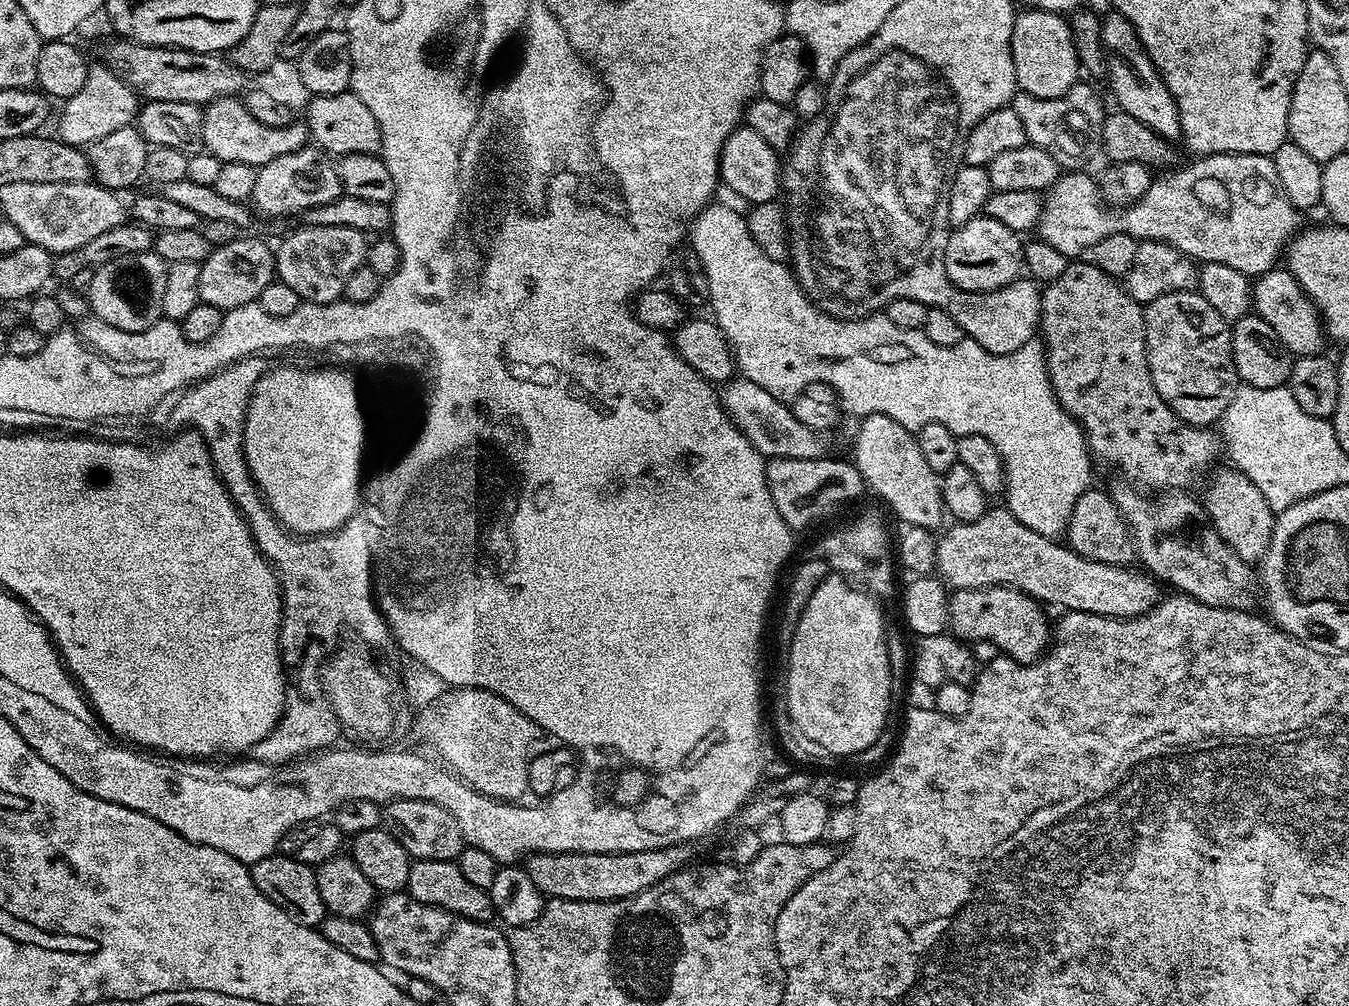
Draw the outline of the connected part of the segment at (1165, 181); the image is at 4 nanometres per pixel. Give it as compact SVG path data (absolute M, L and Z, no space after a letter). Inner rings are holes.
M1219 152L1193 161L1193 164L1188 164L1177 172L1168 170L1157 175L1143 196L1128 207L1117 207L1115 210L1109 210L1102 203L1100 185L1087 176L1087 171L1065 171L1043 197L1038 225L1039 239L1045 240L1069 258L1080 258L1090 246L1094 246L1094 242L1102 242L1102 238L1110 238L1110 234L1130 234L1138 242L1166 242L1182 250L1196 262L1222 262L1230 266L1230 270L1238 270L1250 278L1261 276L1263 272L1277 267L1279 260L1276 259L1285 255L1289 240L1301 231L1302 212L1294 207L1290 198L1286 198L1286 190L1282 190L1282 182L1278 178L1278 170L1274 170L1271 155Z

